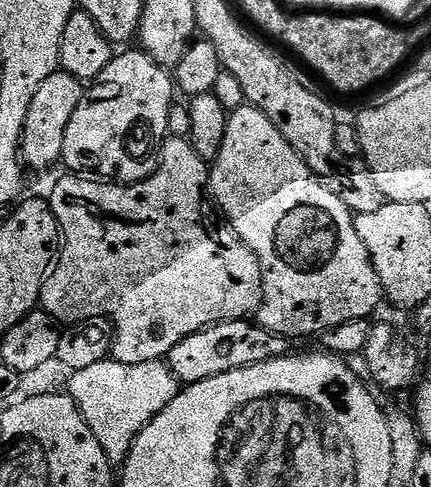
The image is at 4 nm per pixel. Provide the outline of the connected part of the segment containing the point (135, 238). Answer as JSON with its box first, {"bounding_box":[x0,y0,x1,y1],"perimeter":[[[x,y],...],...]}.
{"bounding_box":[40,137,262,364],"perimeter":[[[167,137],[162,143],[158,167],[142,182],[119,184],[114,180],[95,180],[90,176],[66,176],[54,186],[54,191],[48,194],[48,201],[53,210],[60,231],[60,253],[53,263],[52,269],[42,283],[40,306],[45,313],[55,320],[81,320],[84,318],[109,318],[114,323],[113,361],[120,364],[148,364],[161,362],[188,336],[206,330],[210,326],[218,326],[222,322],[240,322],[249,319],[257,311],[262,301],[262,269],[256,256],[238,238],[238,233],[228,224],[217,222],[210,215],[211,203],[208,201],[208,183],[210,181],[210,166],[198,155],[196,148],[185,137]]]}

